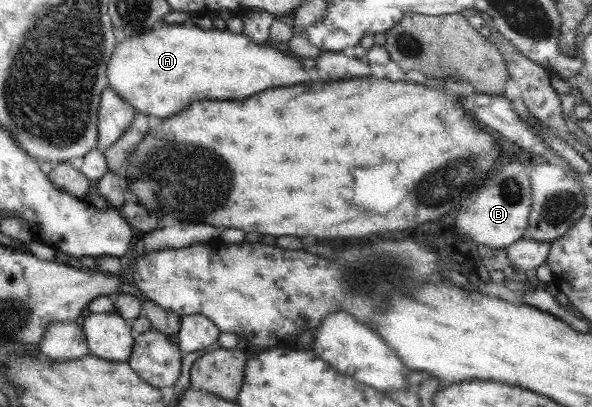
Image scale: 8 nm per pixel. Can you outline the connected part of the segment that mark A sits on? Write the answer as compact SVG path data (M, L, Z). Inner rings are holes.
M167 25L159 27L157 31L149 31L139 37L131 37L119 43L107 63L107 79L109 87L124 102L129 103L136 113L151 117L169 117L181 107L187 107L191 101L201 99L245 99L253 93L259 93L273 87L291 87L293 85L310 85L314 83L305 68L301 66L302 59L290 53L282 53L279 49L269 45L257 45L248 41L241 34L217 29L199 29L199 27L181 27L181 25Z

